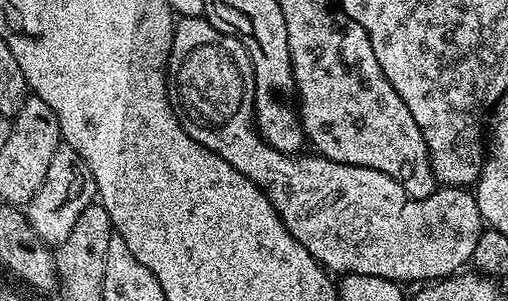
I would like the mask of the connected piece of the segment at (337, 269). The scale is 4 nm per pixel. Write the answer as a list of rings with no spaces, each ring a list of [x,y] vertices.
[[[204,16],[181,18],[176,23],[173,31],[171,52],[169,53],[167,85],[171,91],[171,101],[177,111],[177,117],[180,118],[181,127],[187,132],[187,136],[191,136],[191,140],[203,144],[203,148],[207,148],[211,152],[215,152],[223,160],[227,160],[227,164],[231,164],[231,168],[243,172],[243,176],[247,176],[247,180],[251,180],[257,185],[271,200],[271,204],[275,208],[277,215],[283,220],[287,232],[291,232],[291,236],[295,236],[295,240],[299,240],[299,244],[303,244],[303,248],[307,248],[307,252],[311,256],[315,256],[315,260],[320,262],[326,270],[334,275],[358,274],[359,276],[379,276],[398,284],[406,284],[405,282],[428,284],[448,278],[470,265],[473,253],[475,252],[476,241],[479,240],[483,229],[483,219],[479,212],[479,204],[476,197],[468,189],[459,186],[447,186],[438,188],[434,194],[426,198],[411,198],[398,182],[391,180],[391,176],[383,176],[383,172],[375,172],[375,168],[339,164],[320,156],[301,158],[302,156],[297,154],[284,154],[275,148],[271,148],[265,143],[265,139],[261,137],[261,131],[257,129],[257,119],[255,117],[255,72],[253,71],[251,56],[244,44],[234,34],[219,32],[219,28],[211,25],[208,18]]]

